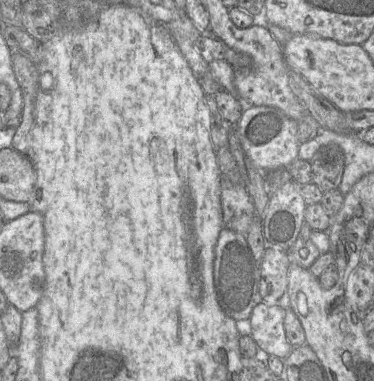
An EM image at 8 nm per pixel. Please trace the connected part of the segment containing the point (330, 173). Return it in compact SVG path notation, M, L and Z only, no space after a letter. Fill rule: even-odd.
M328 144L321 147L309 160L313 179L323 192L338 189L345 168L343 150L337 144Z

